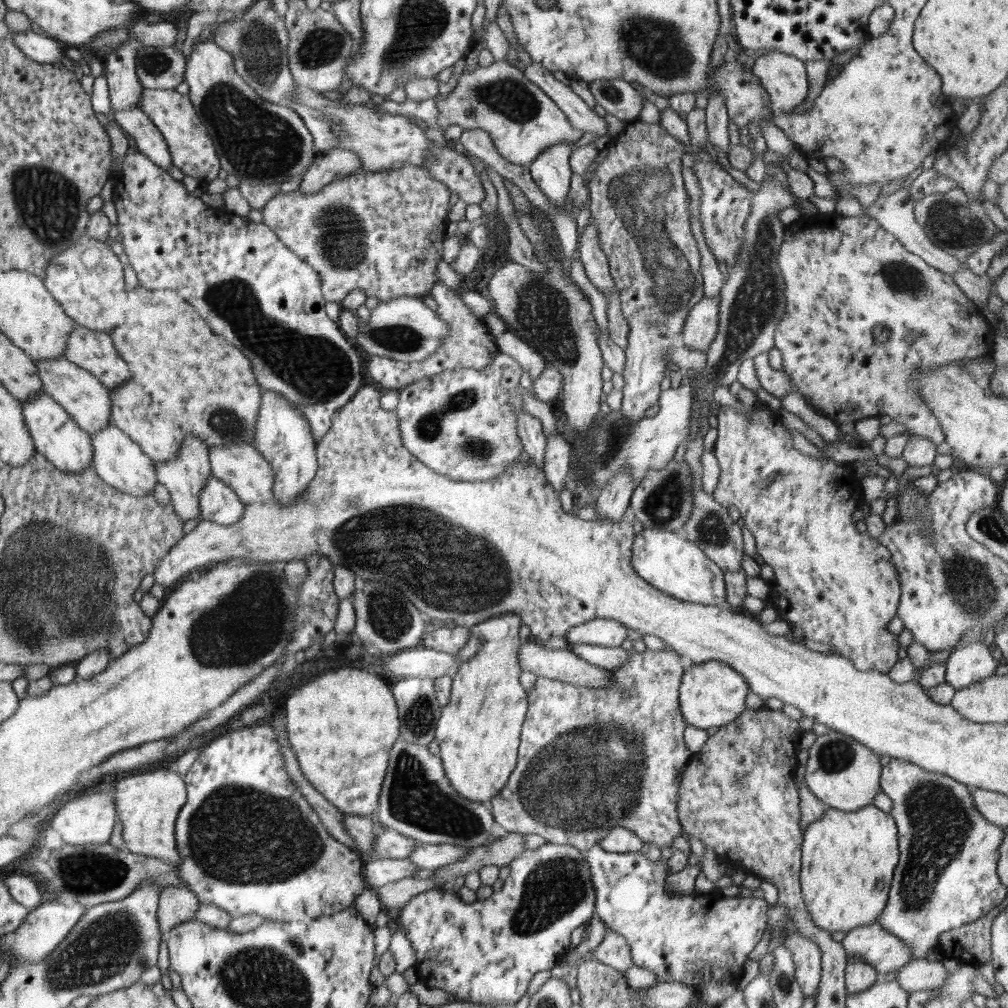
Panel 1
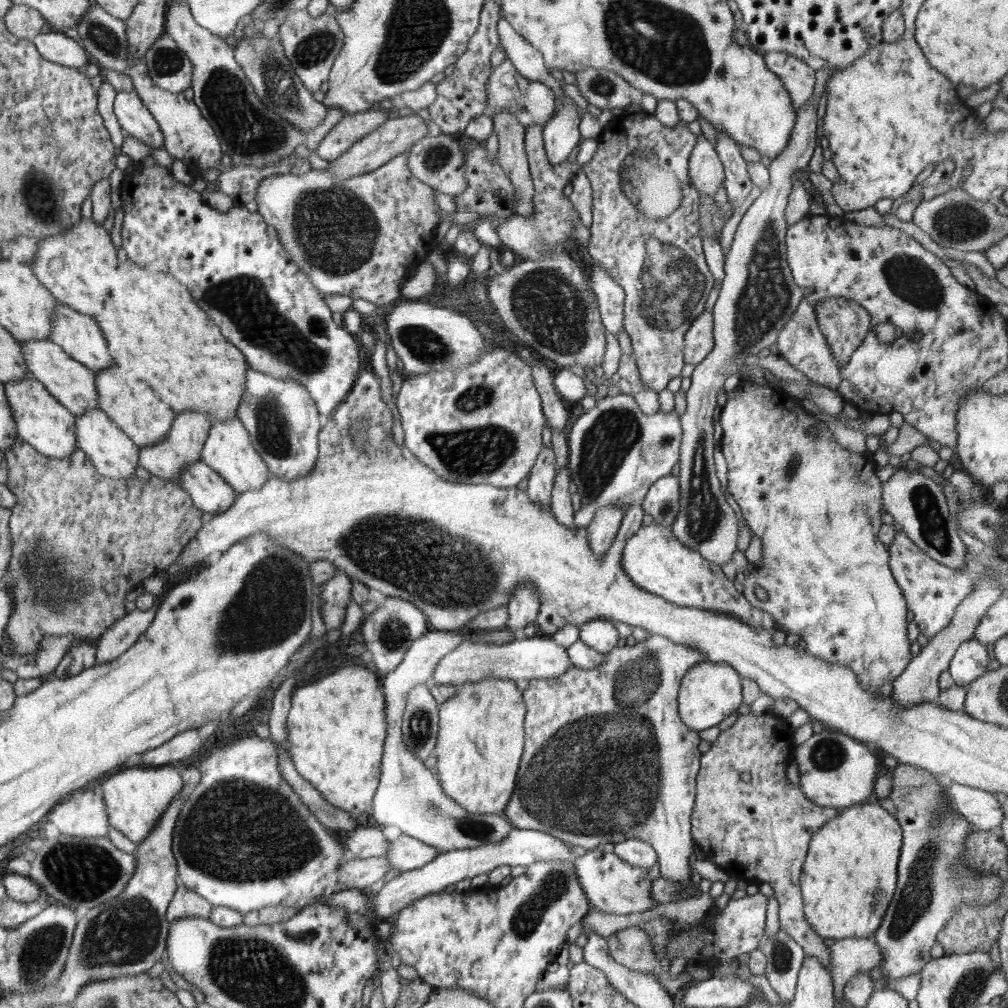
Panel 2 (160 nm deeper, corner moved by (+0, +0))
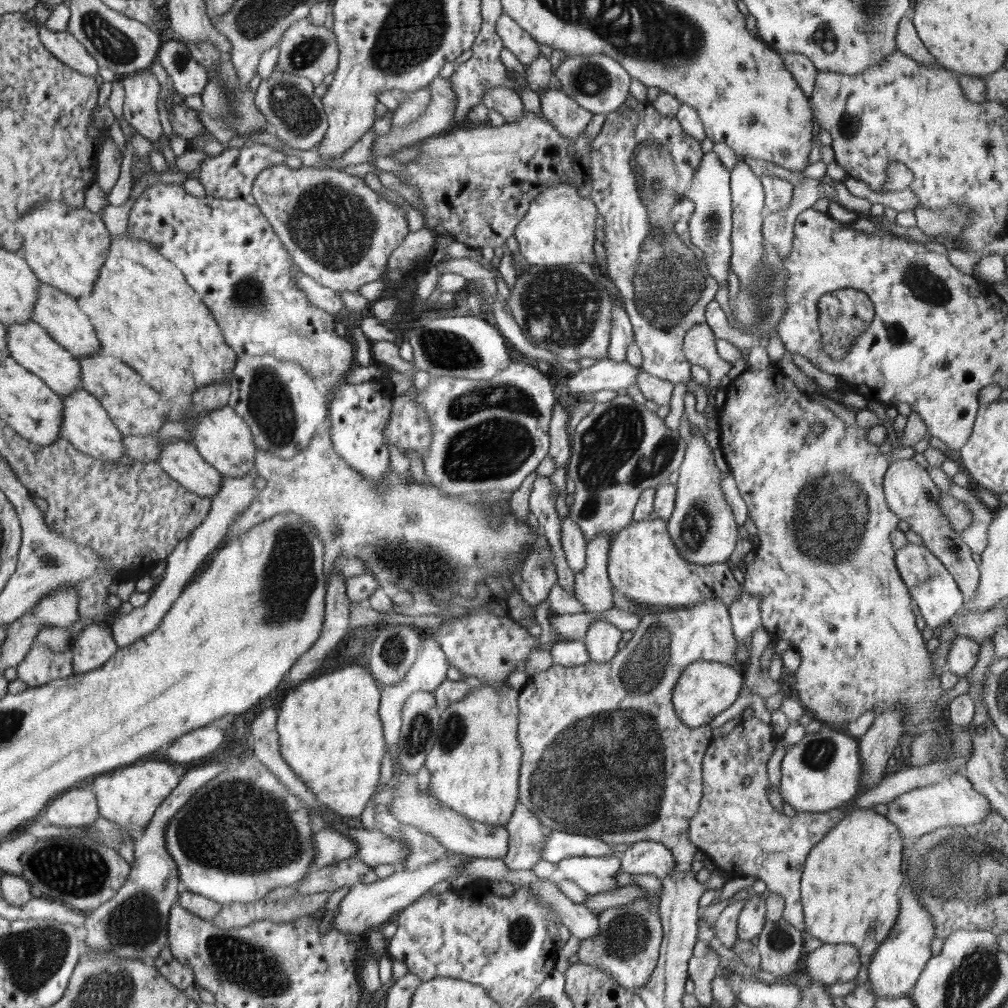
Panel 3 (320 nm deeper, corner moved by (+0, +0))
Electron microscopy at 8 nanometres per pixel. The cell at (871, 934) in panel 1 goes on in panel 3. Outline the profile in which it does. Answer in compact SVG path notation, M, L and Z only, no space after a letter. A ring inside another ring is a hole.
M848 943L826 944L801 958L802 971L811 980L830 985L856 978L861 965L859 950Z

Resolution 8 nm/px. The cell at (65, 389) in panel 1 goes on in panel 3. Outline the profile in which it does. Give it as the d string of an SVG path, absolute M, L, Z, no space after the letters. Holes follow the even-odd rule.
M30 320L26 323L14 323L6 326L8 328L8 347L12 358L20 366L29 369L43 381L61 398L73 394L81 387L81 363L63 345L58 344L53 337L46 332L42 325Z

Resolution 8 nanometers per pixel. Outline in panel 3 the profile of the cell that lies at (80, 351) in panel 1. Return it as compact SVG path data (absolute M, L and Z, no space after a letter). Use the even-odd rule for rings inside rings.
M40 280L40 298L38 298L35 306L34 322L42 325L42 328L49 332L58 344L63 345L67 350L73 353L73 356L79 360L80 357L87 357L90 352L100 348L100 339L96 338L97 332L92 328L92 321L86 316L85 312L80 308L77 300L61 289L54 288L53 286L41 282Z

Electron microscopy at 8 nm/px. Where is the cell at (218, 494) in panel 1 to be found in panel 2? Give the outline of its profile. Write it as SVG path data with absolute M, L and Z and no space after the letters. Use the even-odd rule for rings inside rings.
M198 459L181 472L181 487L190 493L193 503L202 512L216 516L228 512L233 507L236 490L215 469Z

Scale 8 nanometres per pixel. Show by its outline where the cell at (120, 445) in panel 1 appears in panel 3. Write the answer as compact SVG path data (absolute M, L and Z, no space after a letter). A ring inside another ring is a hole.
M78 387L73 394L63 396L64 420L62 422L61 436L70 441L77 449L101 461L118 463L122 454L126 452L124 434L113 423L108 410L101 401L86 389Z

